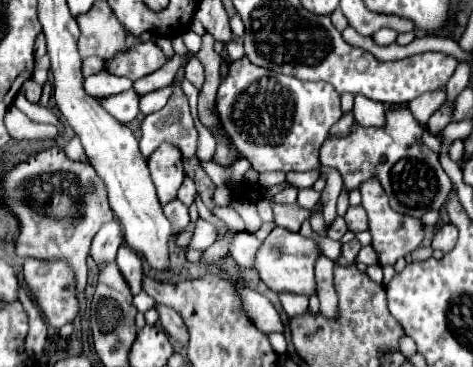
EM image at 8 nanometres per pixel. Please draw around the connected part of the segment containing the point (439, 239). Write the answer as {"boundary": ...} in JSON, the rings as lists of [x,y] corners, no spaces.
{"boundary":[[[443,222],[439,226],[439,230],[433,236],[433,250],[443,250],[449,252],[457,242],[457,226],[453,226],[451,222]]]}

